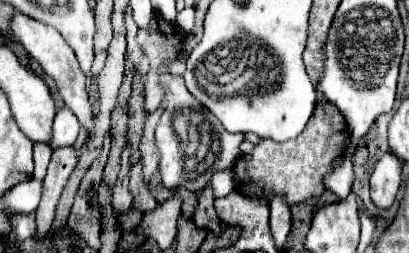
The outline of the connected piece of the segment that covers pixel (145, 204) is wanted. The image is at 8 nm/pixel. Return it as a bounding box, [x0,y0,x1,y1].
[129,163,157,213]

